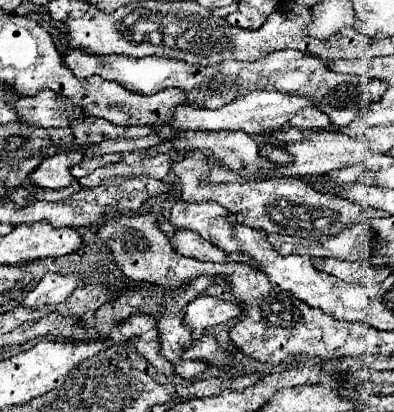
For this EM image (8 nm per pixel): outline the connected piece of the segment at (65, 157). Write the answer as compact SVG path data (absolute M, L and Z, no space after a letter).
M66 151L56 153L52 157L46 157L30 175L30 181L36 181L42 189L64 189L68 187L74 177L70 175L70 167L80 163L82 155L78 151Z

